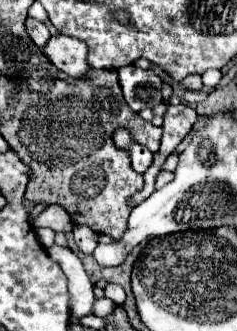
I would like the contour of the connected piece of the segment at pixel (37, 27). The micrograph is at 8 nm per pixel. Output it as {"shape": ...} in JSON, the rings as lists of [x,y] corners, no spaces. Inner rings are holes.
{"shape":[[[32,17],[26,19],[26,31],[28,31],[30,39],[36,43],[36,47],[40,47],[40,49],[42,49],[42,47],[46,45],[46,41],[50,39],[50,31],[48,31],[48,27],[46,27],[44,23],[32,19]]]}

